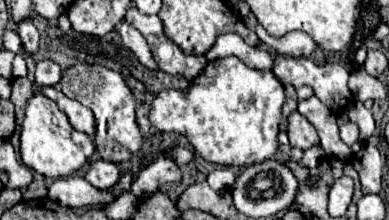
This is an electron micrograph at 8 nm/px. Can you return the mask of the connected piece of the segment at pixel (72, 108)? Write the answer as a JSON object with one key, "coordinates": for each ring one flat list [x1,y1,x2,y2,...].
{"coordinates":[[41,88,41,92,43,92,47,98,51,98,51,100,59,106,61,112,67,114,67,118,69,118,69,122,71,122,71,126,73,126,75,130,85,132,85,134,89,134,89,136,95,136,95,118,93,118,93,112,91,112,87,106,83,106,83,104,77,102,77,100,67,98,67,96,65,96,61,90,57,90,57,88]]}

